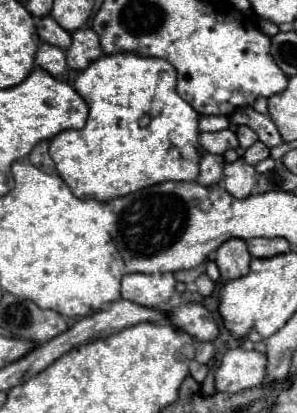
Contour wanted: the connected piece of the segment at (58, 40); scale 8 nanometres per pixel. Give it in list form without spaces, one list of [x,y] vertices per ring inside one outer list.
[[[43,16],[43,18],[35,18],[35,26],[39,32],[39,38],[43,42],[49,42],[57,48],[67,48],[71,42],[71,34],[67,30],[63,30],[51,16]]]

